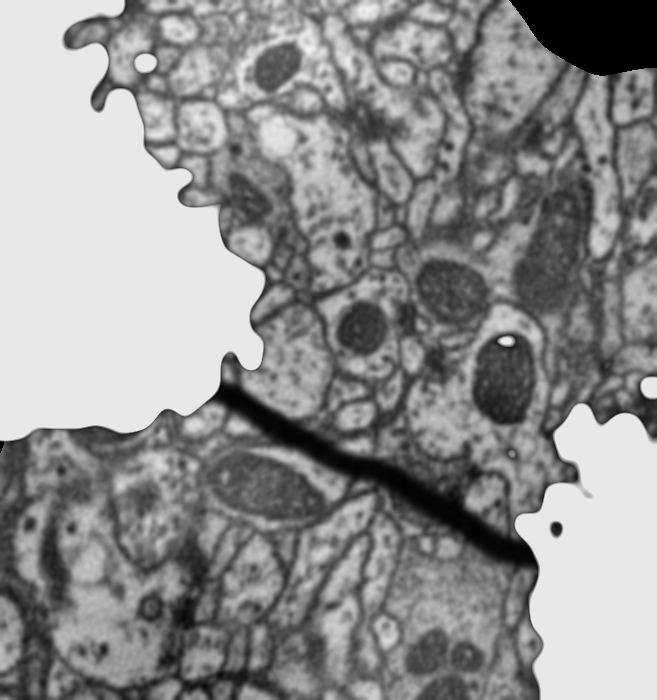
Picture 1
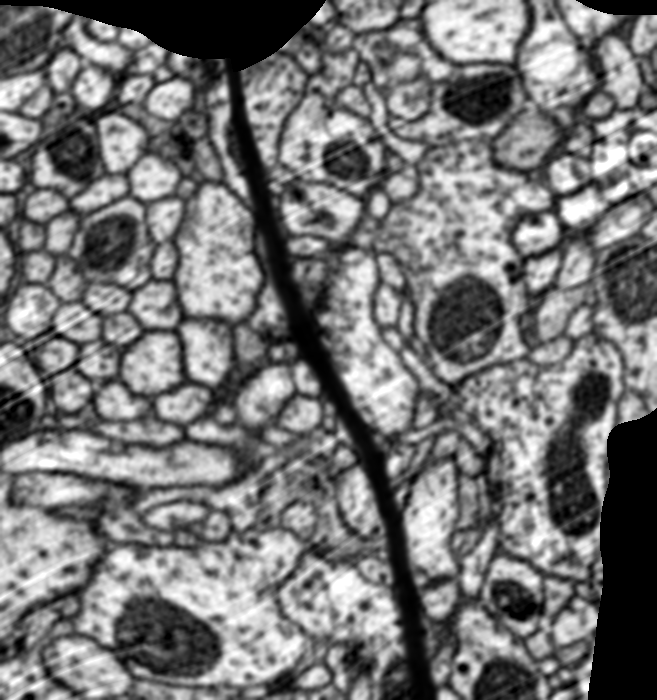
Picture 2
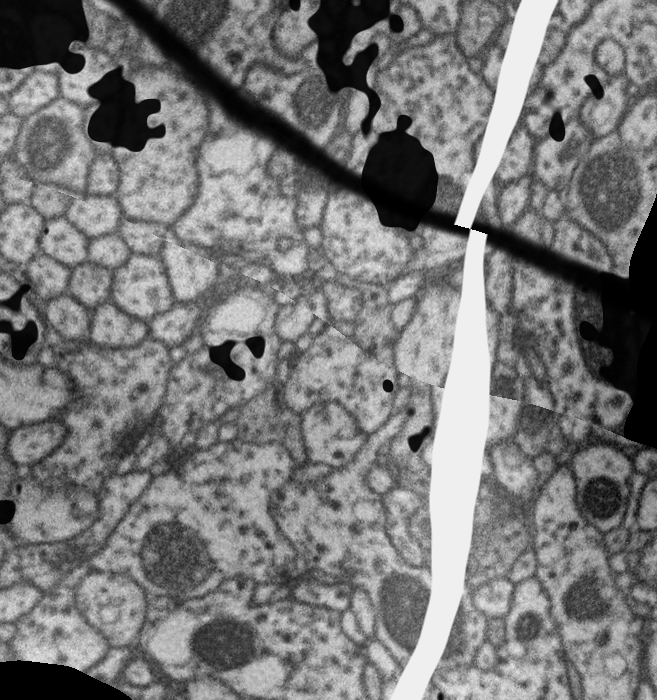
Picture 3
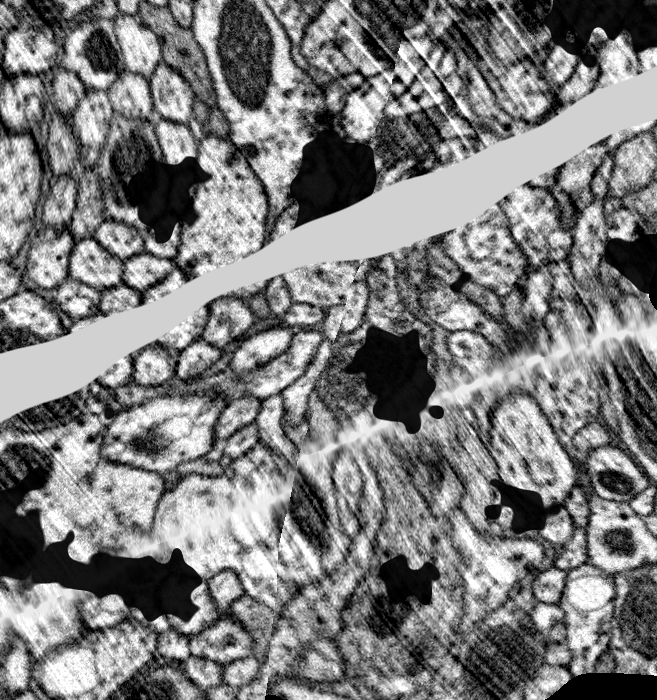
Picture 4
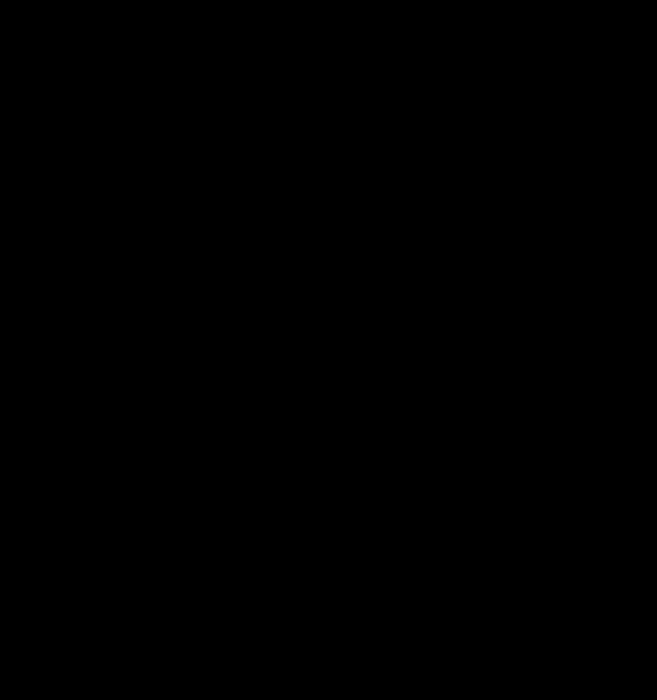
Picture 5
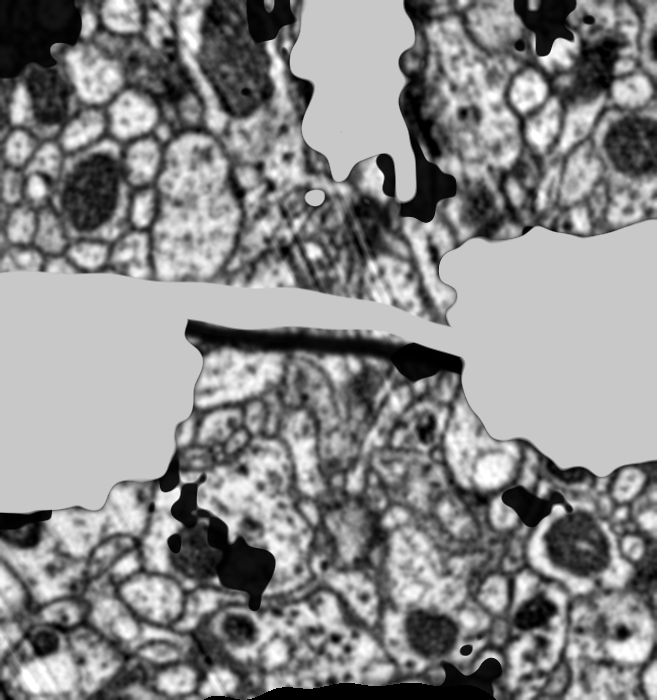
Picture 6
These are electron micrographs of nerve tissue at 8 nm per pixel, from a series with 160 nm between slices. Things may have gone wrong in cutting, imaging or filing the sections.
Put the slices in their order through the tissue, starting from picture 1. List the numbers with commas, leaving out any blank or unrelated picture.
1, 4, 6, 2, 3

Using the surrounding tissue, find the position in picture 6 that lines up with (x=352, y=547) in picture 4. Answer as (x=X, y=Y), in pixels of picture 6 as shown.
(x=314, y=580)

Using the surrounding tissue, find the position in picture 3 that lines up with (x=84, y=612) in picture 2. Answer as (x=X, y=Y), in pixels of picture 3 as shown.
(x=113, y=553)

